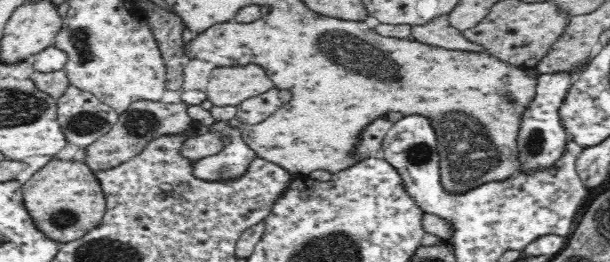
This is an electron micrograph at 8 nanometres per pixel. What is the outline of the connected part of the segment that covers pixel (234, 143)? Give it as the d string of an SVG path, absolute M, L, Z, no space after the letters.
M218 121L210 131L218 132L230 139L222 152L195 160L195 176L207 182L231 180L243 176L248 171L248 166L256 159L256 153L245 144L238 128Z

